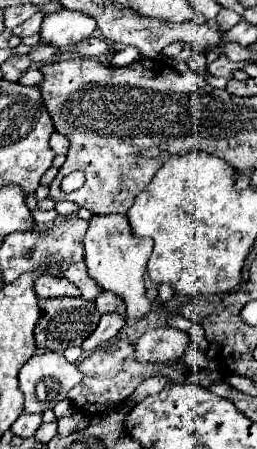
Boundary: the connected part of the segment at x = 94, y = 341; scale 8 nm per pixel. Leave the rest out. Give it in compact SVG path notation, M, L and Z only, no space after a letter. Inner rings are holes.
M107 313L107 315L103 315L101 321L99 321L99 325L97 325L97 329L83 341L81 349L83 349L83 351L93 351L93 349L97 349L101 343L105 343L105 341L109 341L111 337L115 337L115 335L119 333L119 329L123 327L123 323L125 323L125 319L123 319L121 315L117 315L117 313Z

